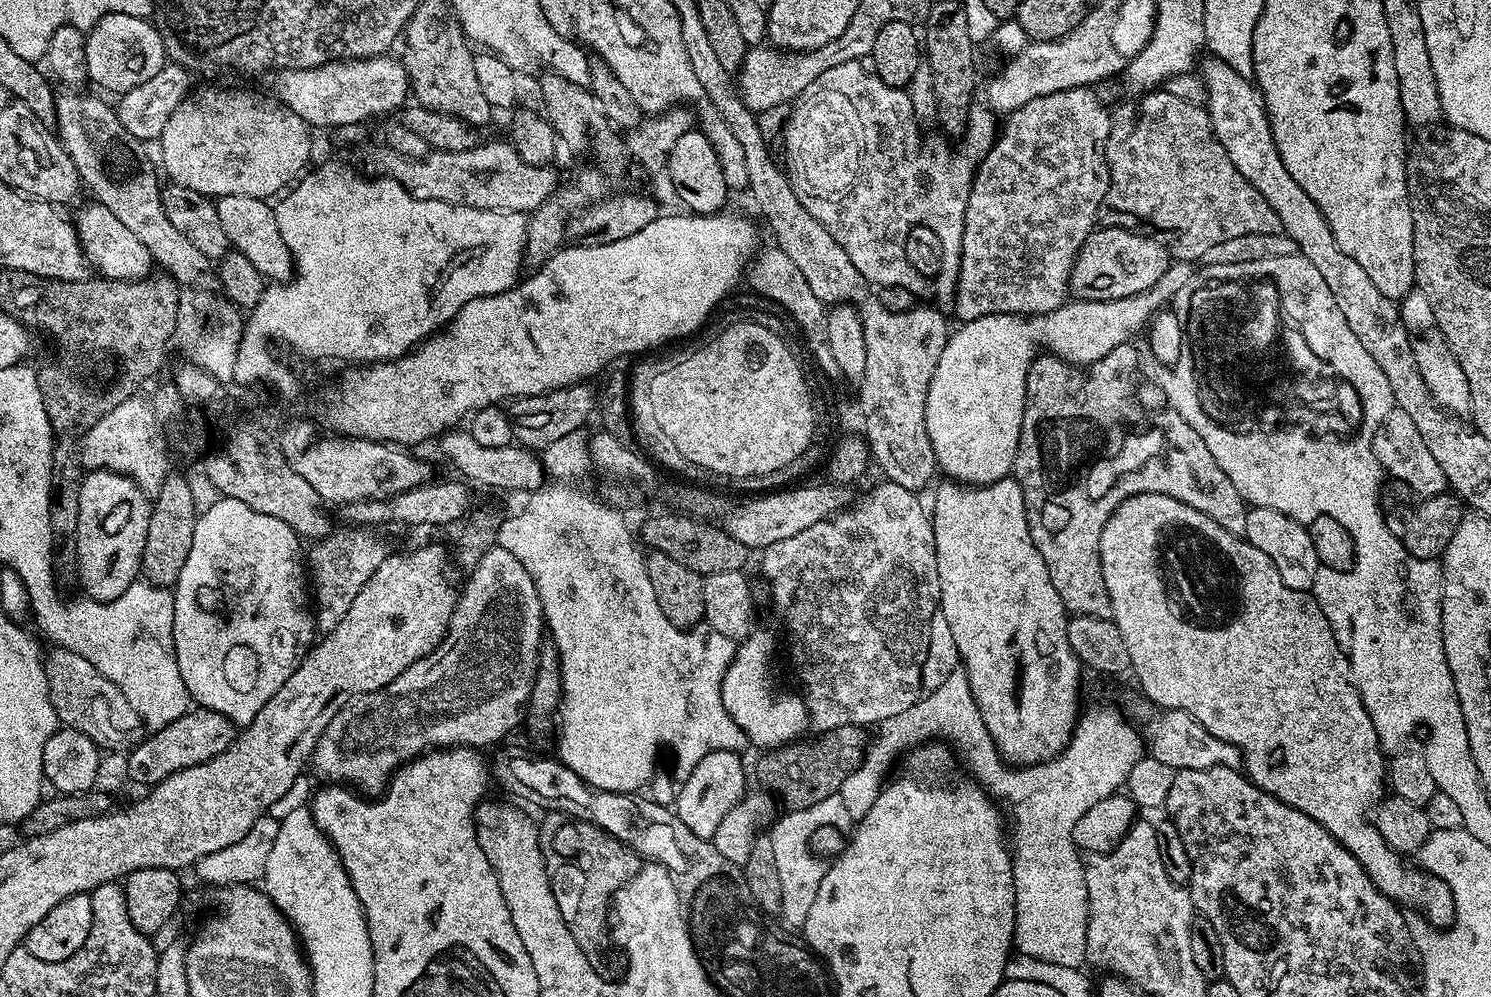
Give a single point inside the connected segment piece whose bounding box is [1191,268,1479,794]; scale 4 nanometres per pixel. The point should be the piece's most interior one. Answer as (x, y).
(1386, 614)

